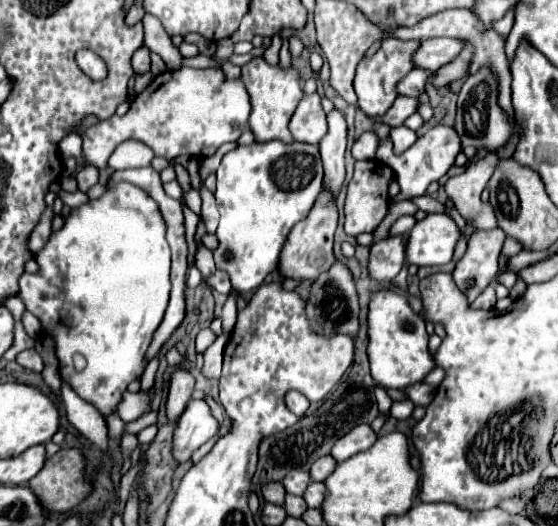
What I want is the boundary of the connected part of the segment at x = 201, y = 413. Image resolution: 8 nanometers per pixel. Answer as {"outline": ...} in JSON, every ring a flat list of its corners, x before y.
{"outline":[[192,399,176,423,174,433,174,457,178,463,190,459,190,455,214,437,218,431,218,421,210,413,210,407,204,399]]}

